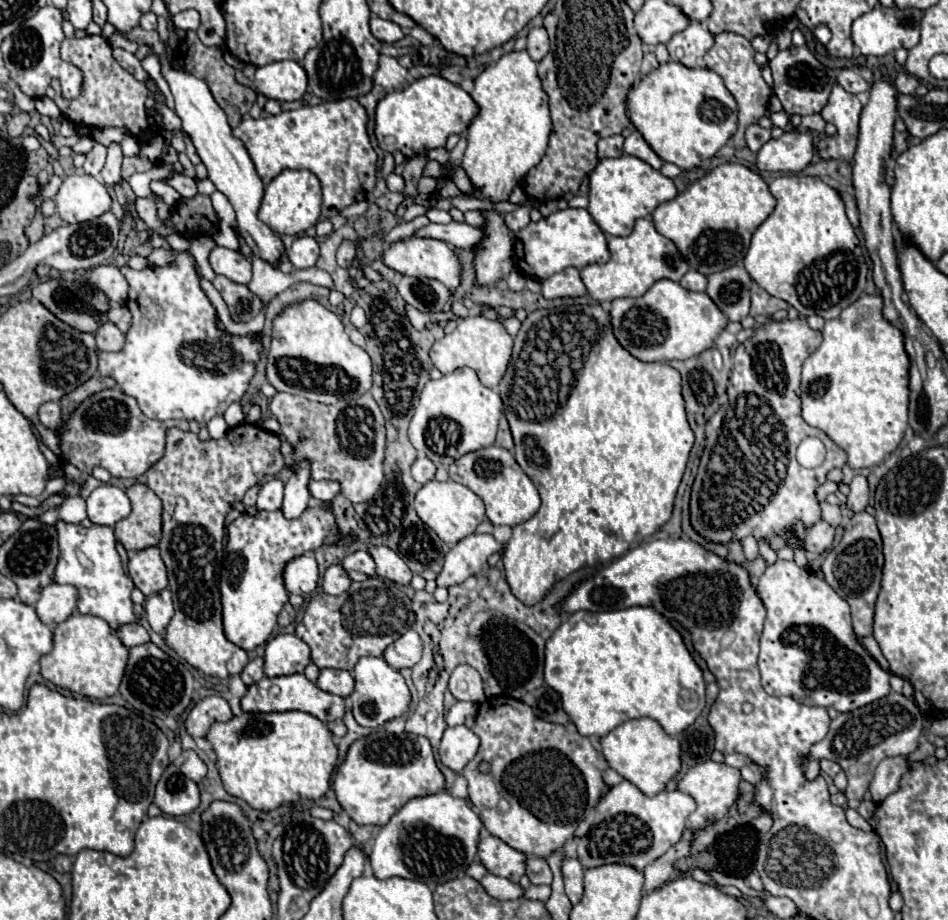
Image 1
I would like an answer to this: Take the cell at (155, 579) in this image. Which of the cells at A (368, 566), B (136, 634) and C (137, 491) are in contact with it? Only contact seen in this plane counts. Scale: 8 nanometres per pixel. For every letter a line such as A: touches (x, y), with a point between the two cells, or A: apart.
A: apart
B: apart
C: touches (144, 549)

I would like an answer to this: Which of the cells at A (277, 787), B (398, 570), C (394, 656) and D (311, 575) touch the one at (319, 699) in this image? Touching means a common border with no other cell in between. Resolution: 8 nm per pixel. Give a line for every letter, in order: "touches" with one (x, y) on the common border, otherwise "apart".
A: touches (288, 711)
B: apart
C: apart
D: apart

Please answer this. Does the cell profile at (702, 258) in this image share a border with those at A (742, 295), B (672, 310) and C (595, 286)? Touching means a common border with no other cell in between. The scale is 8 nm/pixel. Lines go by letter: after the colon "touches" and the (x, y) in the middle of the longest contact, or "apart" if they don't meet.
A: touches (724, 268)
B: apart
C: touches (671, 241)

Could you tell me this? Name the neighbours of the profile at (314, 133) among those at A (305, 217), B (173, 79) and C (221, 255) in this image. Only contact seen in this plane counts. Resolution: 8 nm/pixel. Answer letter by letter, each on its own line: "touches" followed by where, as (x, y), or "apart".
A: touches (309, 171)
B: touches (249, 156)
C: apart

